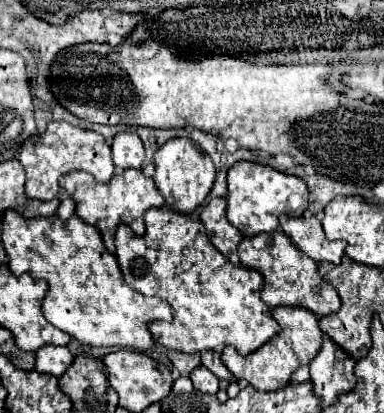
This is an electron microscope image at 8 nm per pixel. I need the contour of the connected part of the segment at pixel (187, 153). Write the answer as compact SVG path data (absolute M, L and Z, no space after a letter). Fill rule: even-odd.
M180 137L180 139L166 141L154 153L154 165L156 165L156 173L154 173L156 187L164 195L166 205L174 211L192 213L198 205L202 205L202 201L206 199L206 195L214 185L214 177L216 177L214 163L210 155L200 151L192 139Z

